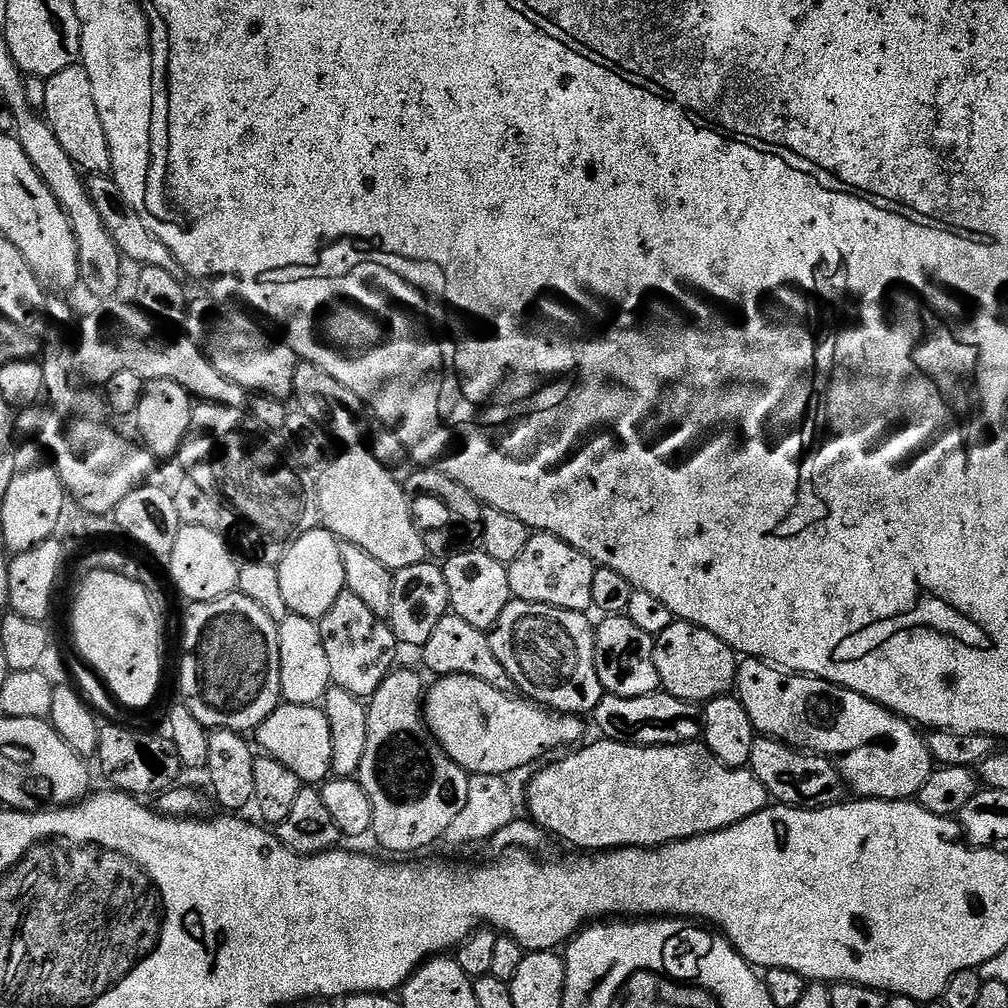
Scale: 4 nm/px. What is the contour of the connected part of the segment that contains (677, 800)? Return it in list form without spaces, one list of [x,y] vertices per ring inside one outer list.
[[[603,738],[597,741],[597,744],[585,743],[569,751],[565,760],[545,763],[545,768],[528,784],[527,815],[538,827],[555,839],[557,836],[573,844],[576,850],[658,848],[661,844],[673,844],[676,840],[729,828],[769,807],[768,791],[753,772],[748,768],[726,767],[703,743],[643,748],[640,744],[623,744]]]

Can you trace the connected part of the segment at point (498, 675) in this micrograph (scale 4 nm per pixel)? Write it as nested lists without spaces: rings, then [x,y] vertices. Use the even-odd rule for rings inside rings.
[[[455,614],[446,615],[442,622],[438,622],[434,634],[430,634],[430,642],[424,644],[422,655],[424,664],[433,672],[433,677],[473,676],[503,692],[513,691],[513,682],[506,674],[502,662],[494,658],[489,633],[485,629],[470,626],[470,622],[458,618]]]

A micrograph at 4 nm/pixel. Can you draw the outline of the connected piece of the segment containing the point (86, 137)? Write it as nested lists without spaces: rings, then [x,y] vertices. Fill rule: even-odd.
[[[83,63],[66,66],[58,74],[44,80],[46,102],[42,115],[48,121],[54,138],[66,154],[84,174],[108,174],[112,170],[110,142],[106,142],[106,130],[102,130],[102,118],[98,118],[98,106],[94,106],[94,90],[90,87],[90,74],[86,74]]]

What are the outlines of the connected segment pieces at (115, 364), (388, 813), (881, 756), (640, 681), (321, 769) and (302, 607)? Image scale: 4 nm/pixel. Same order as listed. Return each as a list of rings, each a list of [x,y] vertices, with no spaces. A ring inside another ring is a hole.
[[[135,303],[116,304],[105,316],[88,316],[80,324],[80,345],[75,345],[74,355],[79,367],[88,371],[88,376],[94,383],[106,386],[114,374],[119,374],[122,370],[134,370],[134,374],[142,374],[145,382],[149,380],[169,380],[178,382],[178,386],[185,388],[189,394],[197,401],[210,404],[221,404],[227,408],[244,408],[249,403],[249,393],[244,391],[238,382],[230,382],[214,370],[214,362],[205,354],[204,349],[198,347],[192,339],[183,331],[172,330],[167,336],[154,323],[153,317],[141,310]]]
[[[393,670],[367,701],[366,754],[362,758],[358,779],[372,803],[371,835],[376,836],[377,842],[388,852],[420,852],[435,840],[444,840],[446,830],[466,802],[469,773],[446,754],[428,729],[422,711],[426,695],[423,678],[416,672],[400,671]]]
[[[744,658],[736,670],[735,695],[746,706],[750,722],[760,736],[771,736],[794,748],[828,757],[835,764],[845,785],[852,788],[857,797],[866,800],[911,800],[919,797],[926,778],[930,778],[934,761],[928,749],[927,739],[919,736],[917,725],[895,712],[888,711],[862,694],[840,688],[815,676],[801,676],[781,670],[765,661]]]
[[[627,614],[604,616],[601,621],[601,624],[597,623],[594,628],[596,633],[596,669],[605,693],[618,698],[642,698],[657,691],[660,688],[660,679],[658,678],[658,666],[654,666],[655,639],[650,634],[646,634],[646,630],[634,626],[634,622],[630,622]]]
[[[282,702],[257,728],[254,744],[263,755],[274,758],[300,779],[301,785],[320,786],[332,776],[334,750],[330,739],[330,722],[323,707],[315,704],[289,704]]]
[[[318,526],[310,530],[310,534],[302,534],[298,542],[294,542],[283,553],[284,561],[279,561],[278,582],[282,586],[282,595],[286,598],[286,606],[293,616],[310,618],[319,622],[334,606],[338,594],[346,589],[346,570],[342,570],[341,541],[337,540],[327,528]]]

